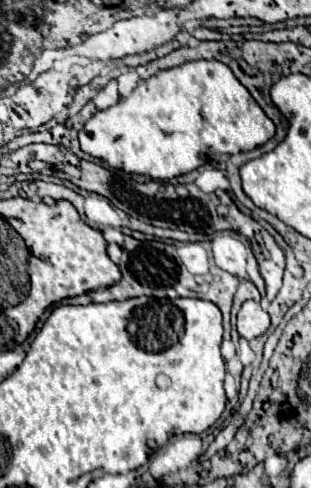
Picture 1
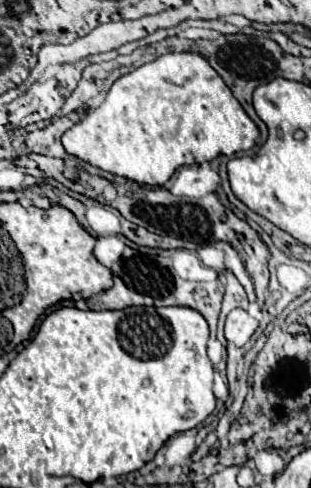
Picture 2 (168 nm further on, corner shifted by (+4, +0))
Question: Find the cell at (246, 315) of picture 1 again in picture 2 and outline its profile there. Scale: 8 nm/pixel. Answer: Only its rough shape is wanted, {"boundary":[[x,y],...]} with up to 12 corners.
{"boundary":[[233,309],[225,321],[229,343],[249,343],[259,321],[245,309]]}

